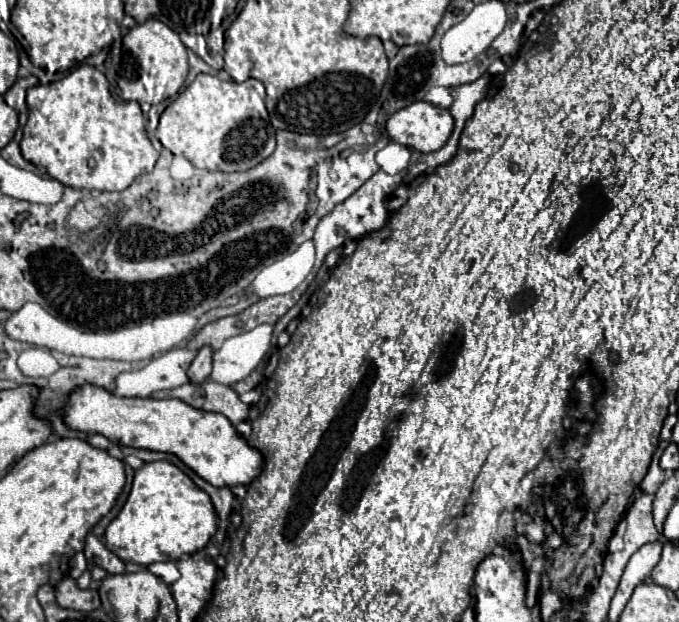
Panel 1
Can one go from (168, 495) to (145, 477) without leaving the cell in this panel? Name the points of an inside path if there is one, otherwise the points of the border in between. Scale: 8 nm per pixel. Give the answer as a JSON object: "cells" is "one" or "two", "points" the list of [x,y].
{"cells":"one","points":[[168,493]]}

